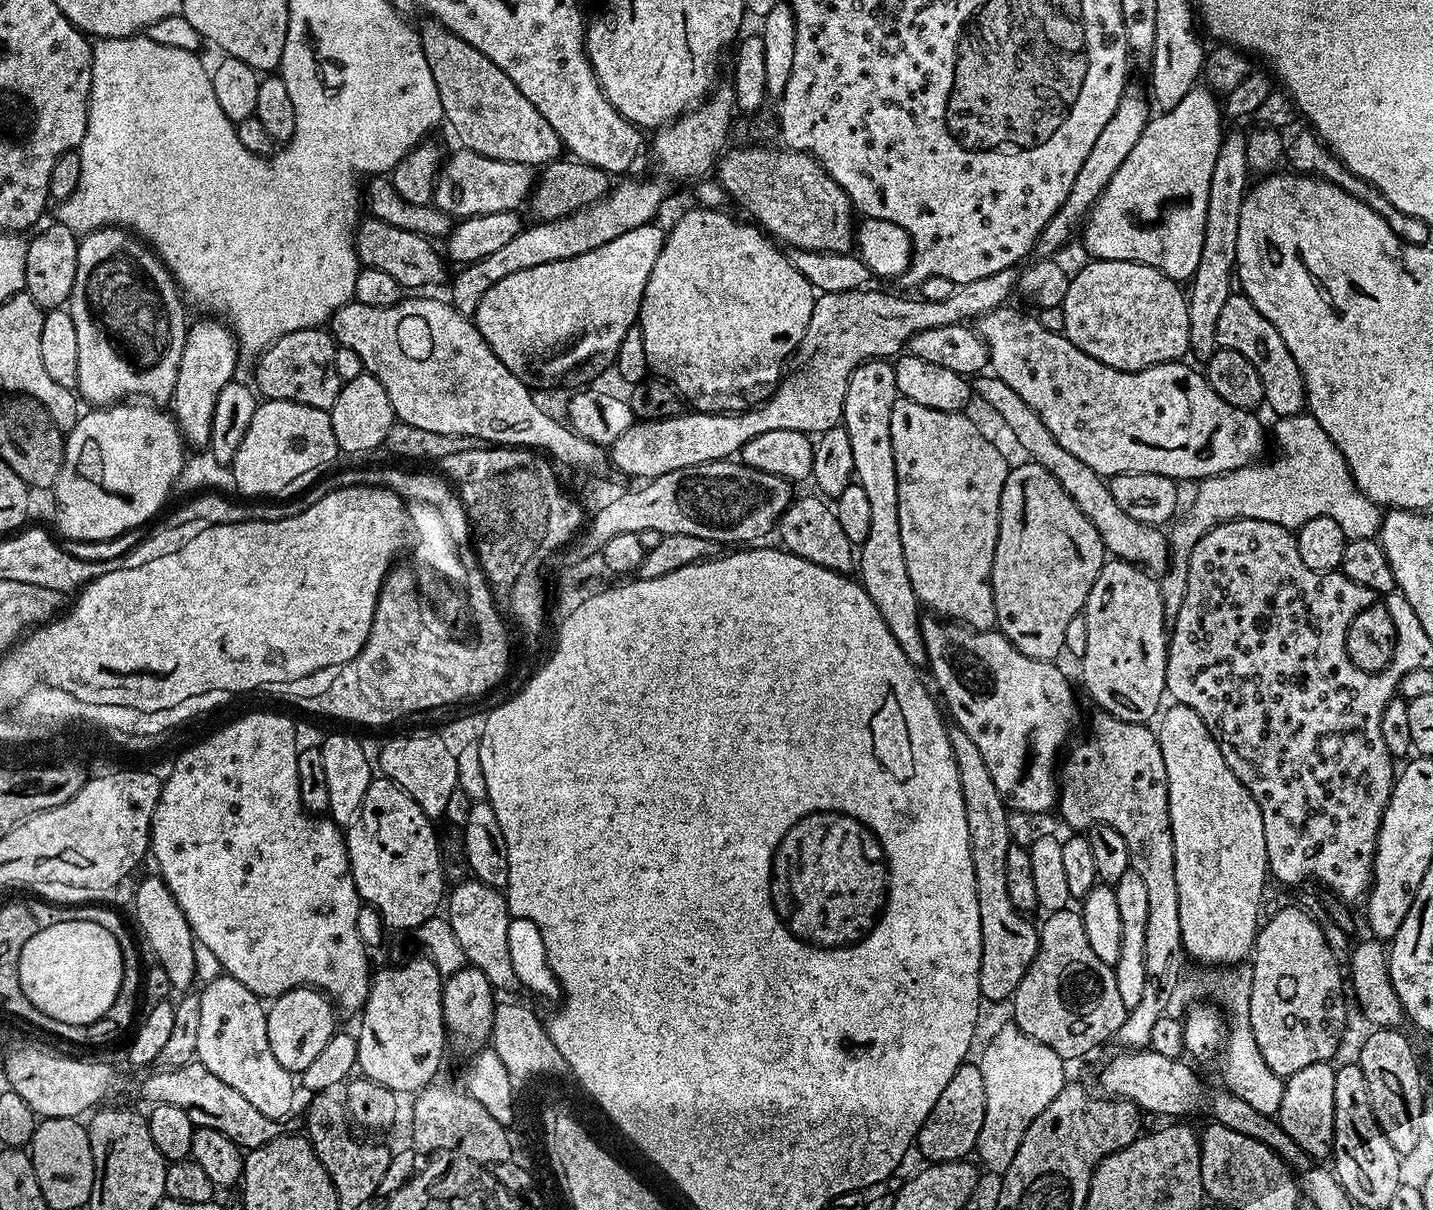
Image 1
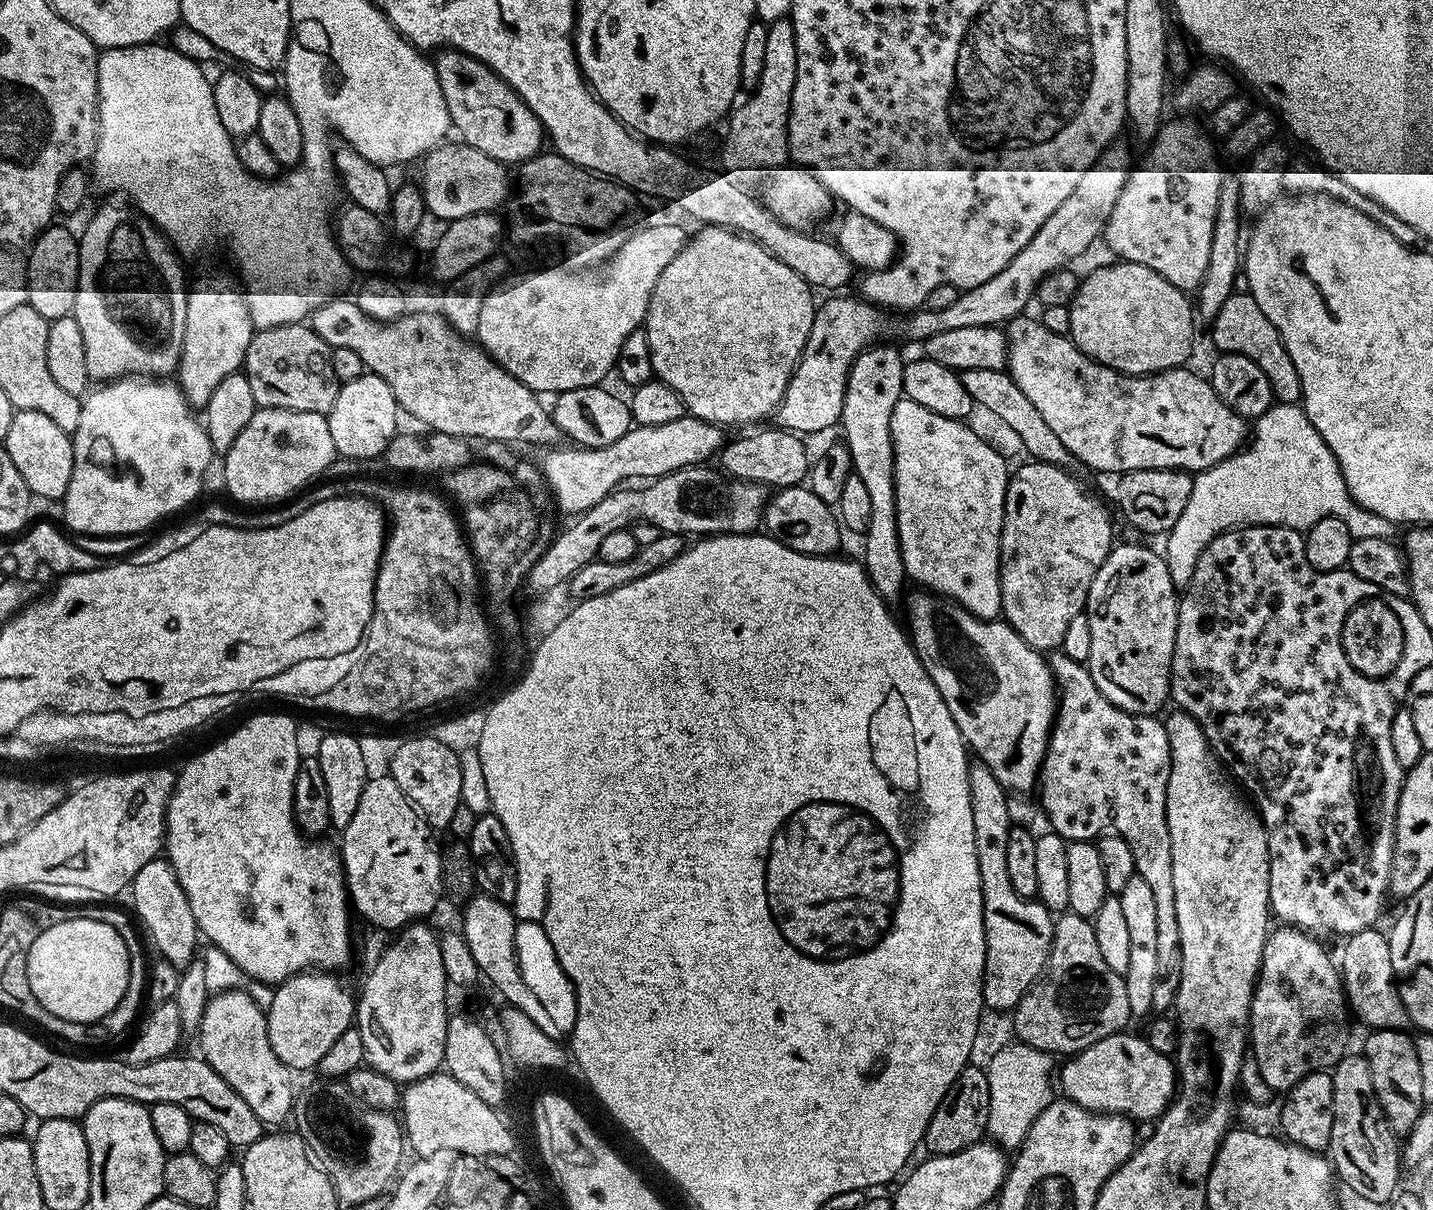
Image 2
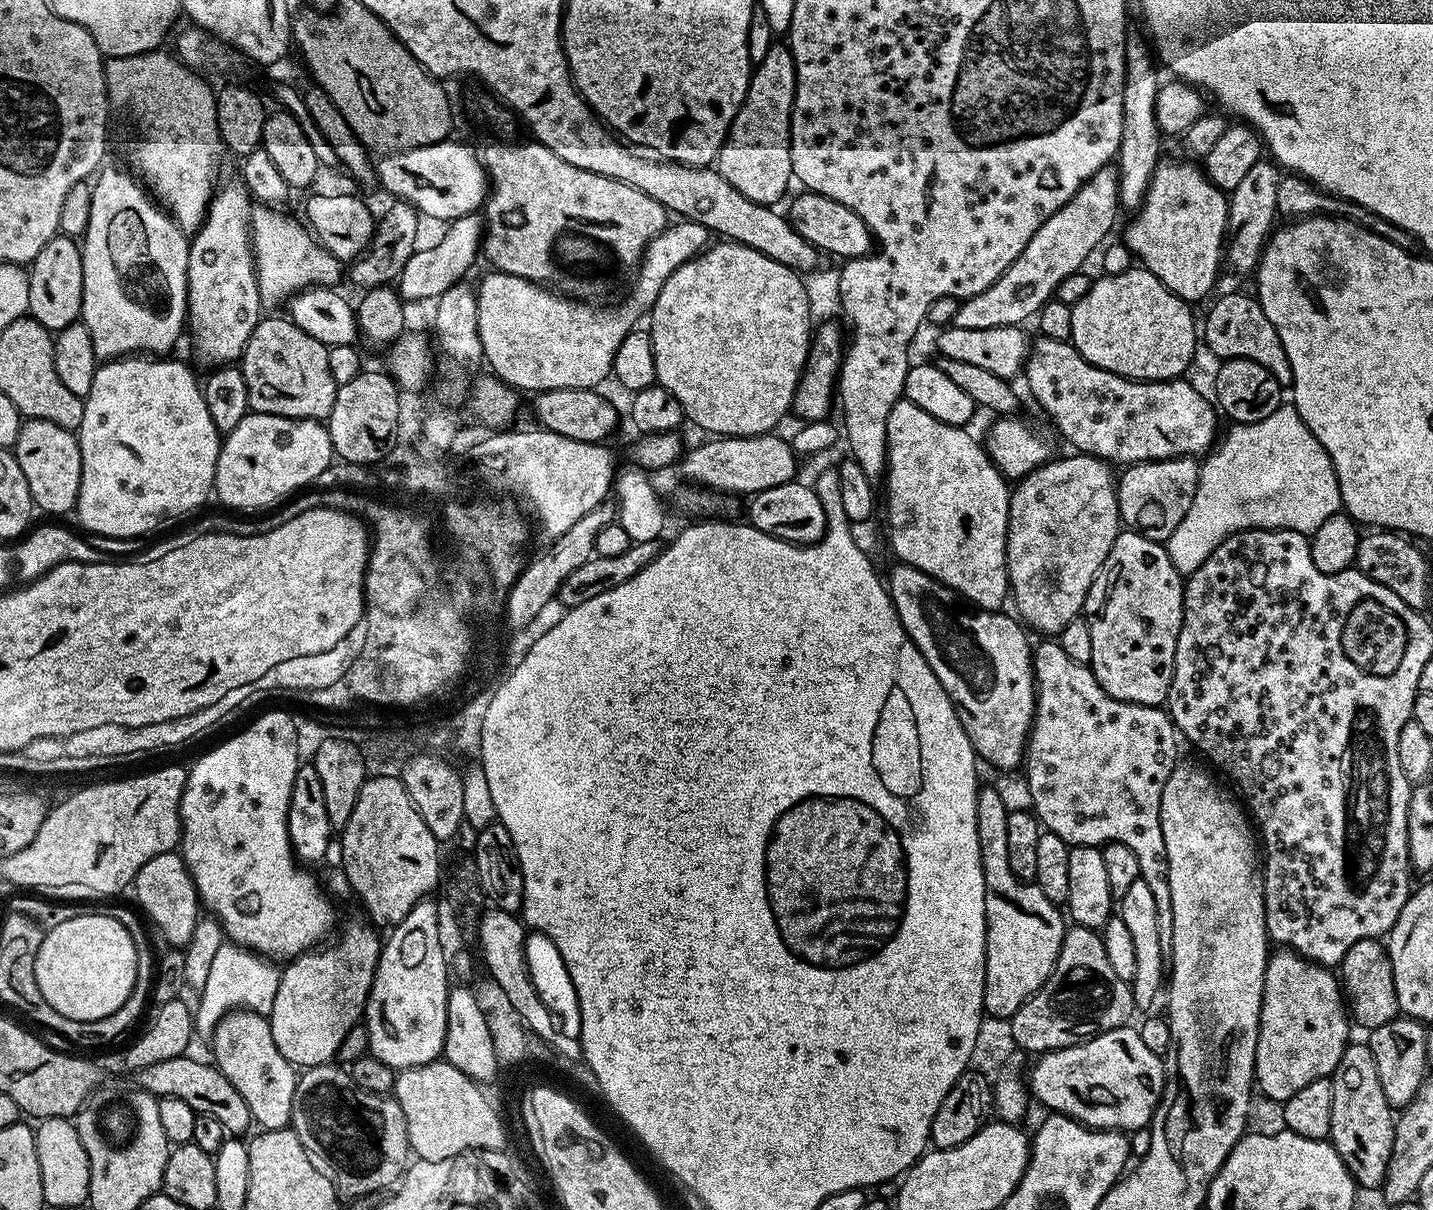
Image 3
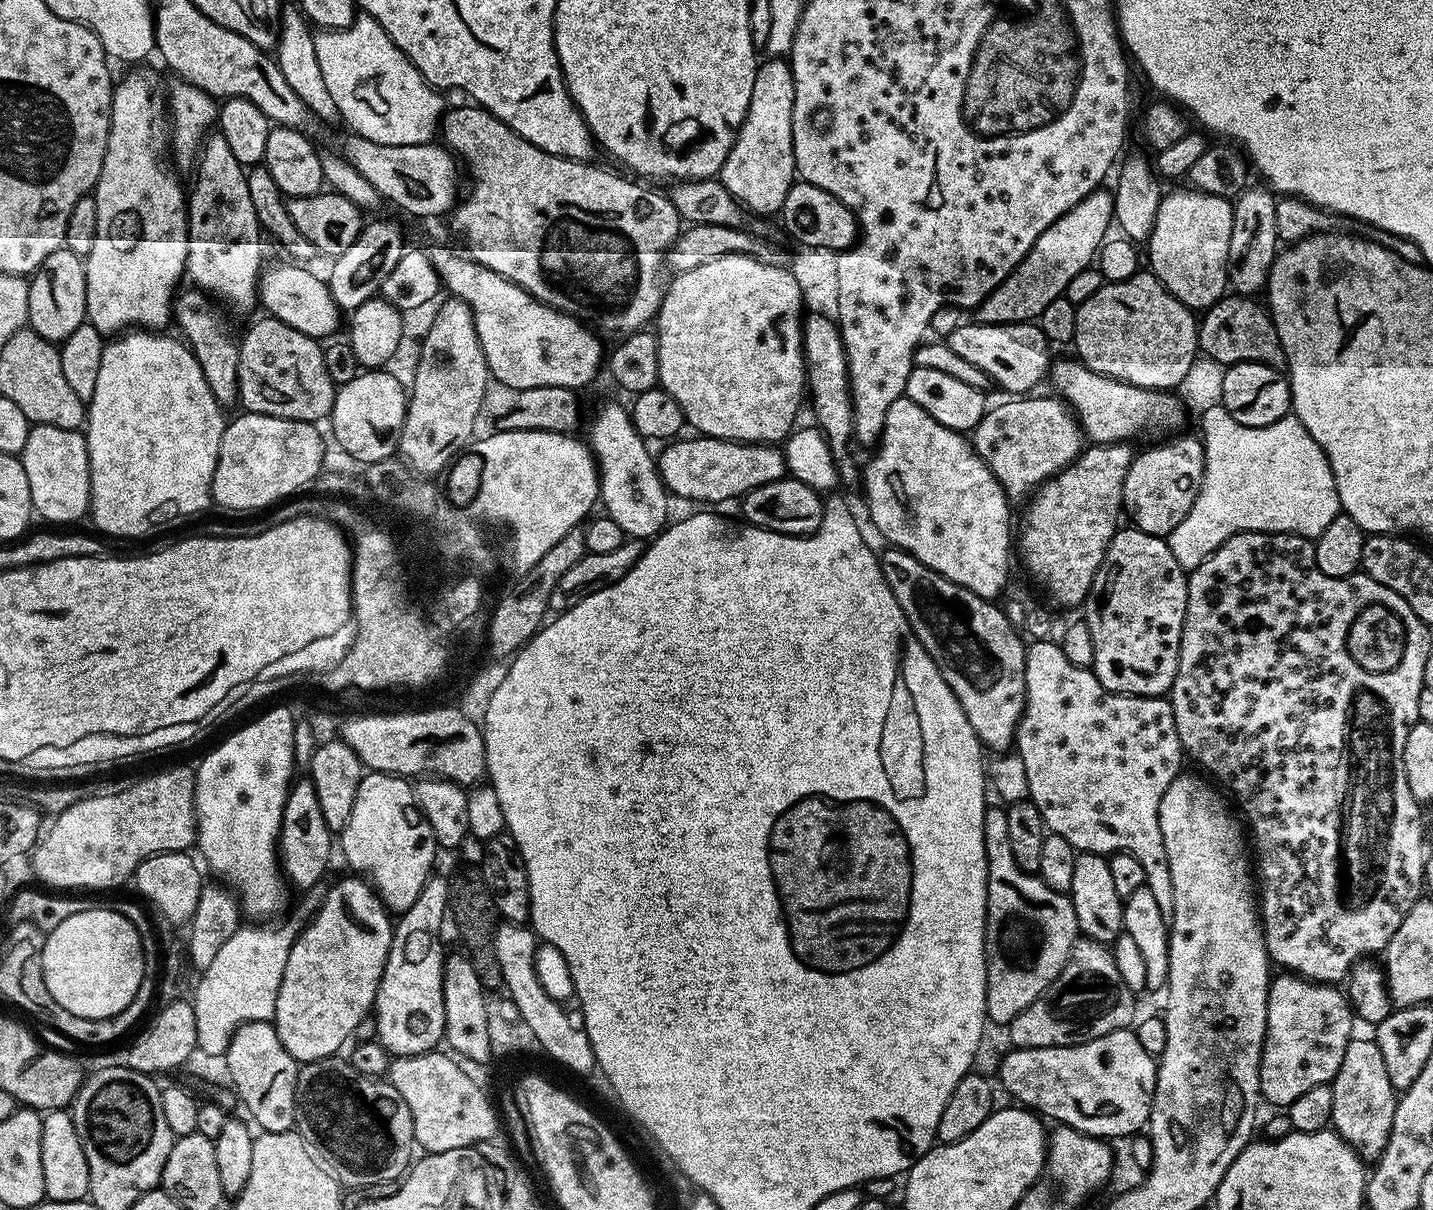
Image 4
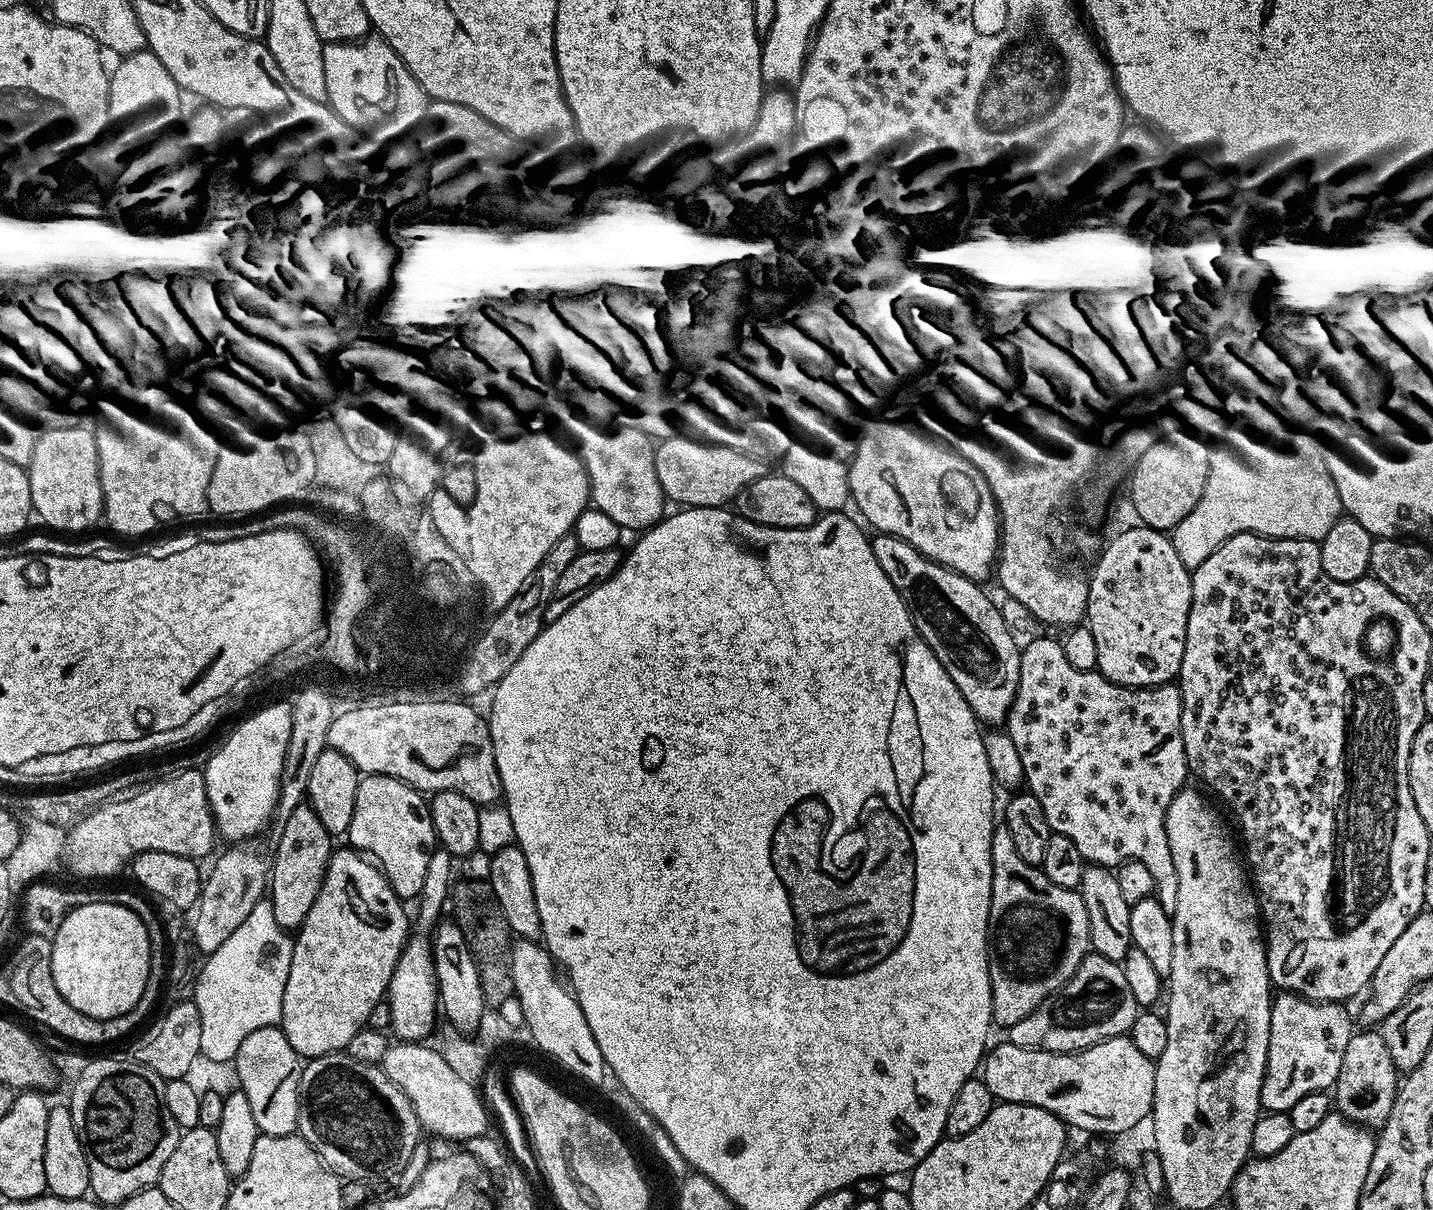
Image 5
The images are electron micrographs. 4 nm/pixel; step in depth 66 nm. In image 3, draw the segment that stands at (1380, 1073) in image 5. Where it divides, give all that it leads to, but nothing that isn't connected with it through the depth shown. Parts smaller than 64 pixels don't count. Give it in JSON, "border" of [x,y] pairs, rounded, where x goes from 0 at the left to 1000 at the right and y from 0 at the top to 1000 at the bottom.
{"border":[[[941,862],[928,892],[931,901],[927,935],[928,945],[934,950],[939,967],[942,967],[948,981],[963,982],[968,974],[974,926],[973,917],[964,902],[964,894],[962,893],[962,878],[954,862]]]}

